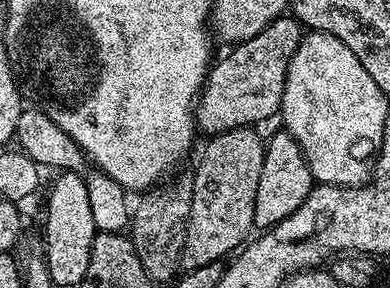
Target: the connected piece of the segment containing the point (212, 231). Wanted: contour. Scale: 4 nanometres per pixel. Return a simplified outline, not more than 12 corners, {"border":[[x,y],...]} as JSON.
{"border":[[212,135],[191,175],[186,267],[254,233],[265,142]]}

